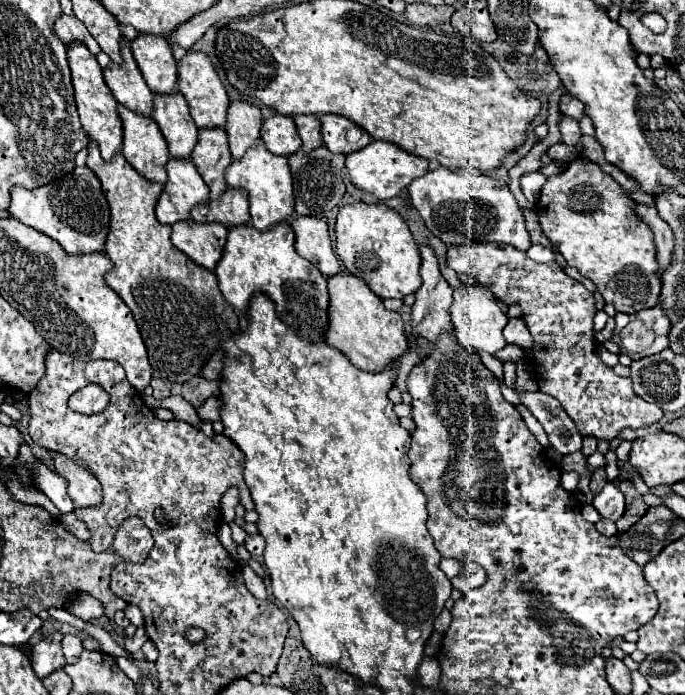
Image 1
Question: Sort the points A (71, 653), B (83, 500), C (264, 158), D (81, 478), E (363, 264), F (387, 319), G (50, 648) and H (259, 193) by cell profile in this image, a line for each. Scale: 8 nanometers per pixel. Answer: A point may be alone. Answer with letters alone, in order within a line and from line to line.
A
B D
C H
E
F
G

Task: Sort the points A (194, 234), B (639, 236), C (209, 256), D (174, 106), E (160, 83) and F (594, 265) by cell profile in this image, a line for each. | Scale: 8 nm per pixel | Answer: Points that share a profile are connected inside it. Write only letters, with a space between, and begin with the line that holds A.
A C
B F
D
E

